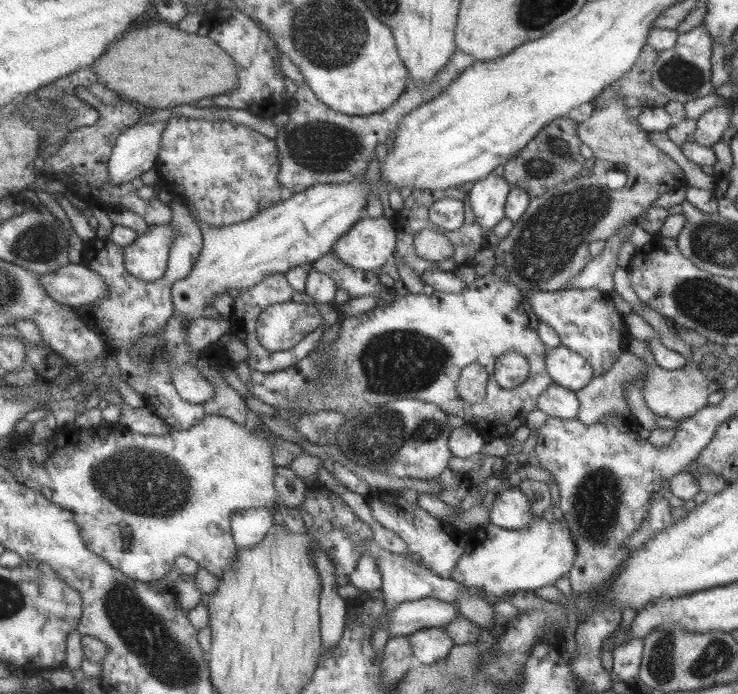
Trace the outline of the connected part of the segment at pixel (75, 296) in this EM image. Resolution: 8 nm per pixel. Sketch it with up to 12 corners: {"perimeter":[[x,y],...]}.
{"perimeter":[[84,264],[40,275],[73,307],[110,296],[106,277]]}

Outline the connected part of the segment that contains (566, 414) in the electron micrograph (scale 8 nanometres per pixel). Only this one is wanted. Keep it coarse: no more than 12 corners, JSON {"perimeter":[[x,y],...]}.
{"perimeter":[[550,383],[537,408],[550,417],[578,416],[574,391]]}

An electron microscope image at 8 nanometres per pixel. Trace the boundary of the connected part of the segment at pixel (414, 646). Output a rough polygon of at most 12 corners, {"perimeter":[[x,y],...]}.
{"perimeter":[[426,628],[409,637],[424,665],[451,655],[455,646],[441,628]]}

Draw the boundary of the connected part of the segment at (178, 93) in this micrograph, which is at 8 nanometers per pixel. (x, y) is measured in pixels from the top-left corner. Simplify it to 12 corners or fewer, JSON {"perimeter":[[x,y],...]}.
{"perimeter":[[170,23],[126,34],[102,83],[149,108],[240,88],[210,36]]}

